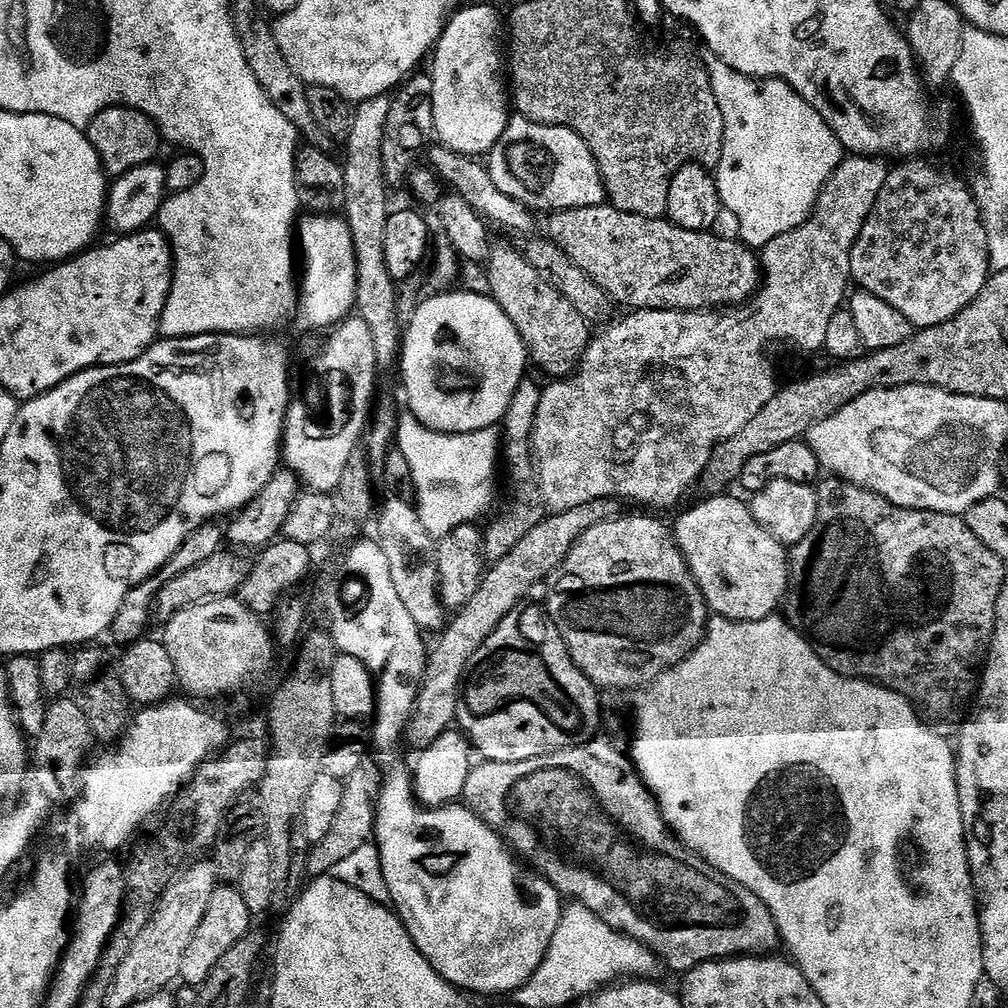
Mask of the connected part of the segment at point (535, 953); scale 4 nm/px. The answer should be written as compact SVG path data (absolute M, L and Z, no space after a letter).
M396 768L392 773L384 776L384 785L380 788L380 799L376 802L374 843L380 847L382 874L386 878L388 887L386 896L391 907L395 909L400 921L406 926L410 938L414 938L414 946L418 946L418 950L422 950L426 962L430 962L430 966L434 966L434 970L438 970L438 974L446 982L450 982L455 988L468 994L473 994L472 992L477 992L480 996L496 996L499 992L512 994L532 977L534 970L538 970L538 966L541 966L542 960L546 957L551 938L558 930L560 920L564 917L565 901L558 889L543 874L525 866L517 859L504 837L495 832L478 813L460 802L445 804L443 808L422 806L416 799L413 777L409 773L407 776L402 769Z

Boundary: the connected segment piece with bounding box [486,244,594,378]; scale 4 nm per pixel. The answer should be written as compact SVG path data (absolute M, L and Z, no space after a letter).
M500 244L491 249L486 261L488 268L487 295L492 297L504 313L514 322L522 342L528 347L531 363L536 364L548 378L563 378L576 371L580 357L588 349L594 332L586 318L566 302L566 298L530 262L519 247Z

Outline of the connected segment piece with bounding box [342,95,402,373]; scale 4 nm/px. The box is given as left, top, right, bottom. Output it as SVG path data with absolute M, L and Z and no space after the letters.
M379 96L369 100L361 100L355 105L351 113L351 124L346 133L348 140L348 157L343 157L344 166L344 206L343 219L350 226L350 234L354 238L354 250L356 251L356 265L358 266L358 286L356 287L355 311L370 326L370 334L374 338L374 354L376 363L381 369L395 373L400 362L400 350L402 347L402 317L396 312L397 281L393 280L390 270L386 270L386 258L384 257L384 239L386 238L386 222L390 215L388 208L388 195L390 189L384 181L382 170L382 142L386 134L386 117L390 114L392 96Z

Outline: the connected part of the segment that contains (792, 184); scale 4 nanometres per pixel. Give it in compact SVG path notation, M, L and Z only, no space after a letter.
M713 59L711 63L707 65L708 77L714 86L714 98L718 98L718 106L722 110L722 118L724 119L724 145L722 146L720 163L714 172L720 202L727 211L728 208L732 211L732 216L736 219L737 226L740 227L739 239L753 250L762 250L767 244L774 242L774 238L778 238L782 234L786 234L790 230L802 226L802 222L806 222L810 218L810 214L816 208L816 203L820 197L820 191L824 188L824 183L831 178L834 170L840 165L842 159L840 140L830 130L828 123L784 80L758 80L755 76L738 74L721 60Z

